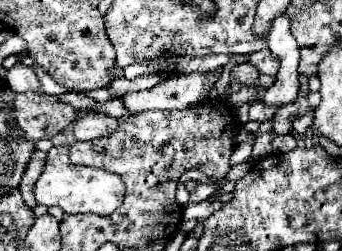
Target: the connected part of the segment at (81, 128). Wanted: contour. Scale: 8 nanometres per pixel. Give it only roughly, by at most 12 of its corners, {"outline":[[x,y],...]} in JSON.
{"outline":[[80,111],[74,121],[78,141],[100,139],[118,129],[110,115]]}

